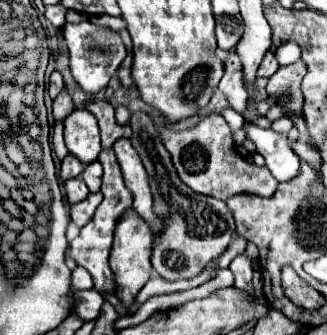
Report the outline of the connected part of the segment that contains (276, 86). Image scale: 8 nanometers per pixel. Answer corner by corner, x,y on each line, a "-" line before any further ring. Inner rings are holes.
297,61
287,67
279,67
275,75
269,77
267,95
277,99
277,105
283,109
283,115
289,113
301,115
303,111
303,95
299,91
299,83
305,75
305,63

